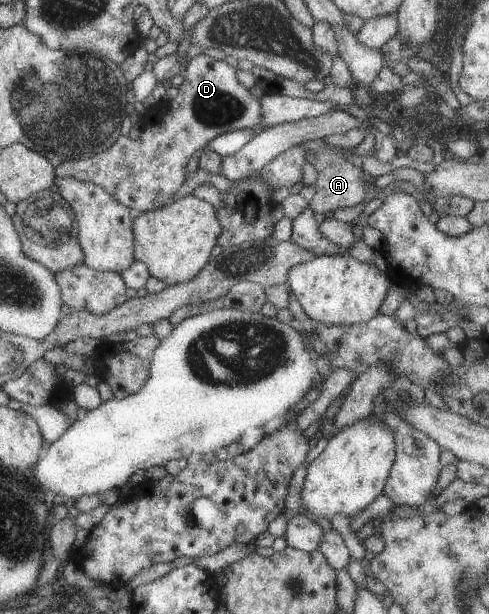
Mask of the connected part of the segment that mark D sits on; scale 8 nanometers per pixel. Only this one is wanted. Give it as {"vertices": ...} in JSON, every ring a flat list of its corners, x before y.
{"vertices":[[203,53,187,61,186,65,186,71,182,72,183,81,175,98,163,99,157,103,148,102,148,110,141,116,142,134,139,138,131,140,121,134,104,152,89,155,88,158,62,160,55,167,57,178,76,178,92,182,96,186,104,186,104,190,108,190,108,194,112,194,116,202,128,206,134,213,158,210,176,194,188,177,188,161,194,156,195,151,226,132,250,128,256,135,259,132,258,126,266,129,260,120,260,101,250,93,250,89,240,84,236,78,237,68,226,61,216,61]]}

